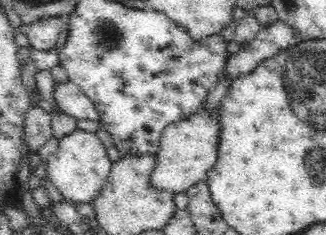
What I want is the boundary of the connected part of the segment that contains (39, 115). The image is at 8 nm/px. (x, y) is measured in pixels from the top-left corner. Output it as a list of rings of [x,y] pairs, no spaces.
[[[32,105],[28,108],[25,115],[24,123],[24,144],[28,155],[36,153],[42,145],[53,142],[54,138],[51,134],[50,116],[43,108]]]

